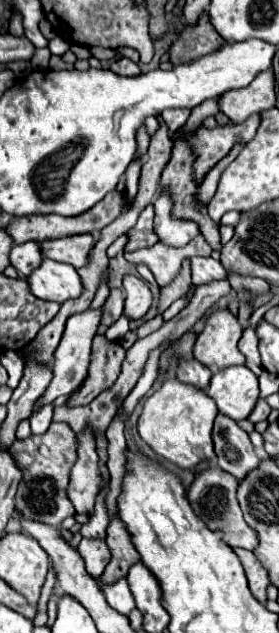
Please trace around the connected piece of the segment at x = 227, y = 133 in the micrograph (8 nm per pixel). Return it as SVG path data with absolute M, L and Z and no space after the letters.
M253 114L243 124L217 126L213 130L207 130L207 128L197 130L197 134L191 138L195 154L197 154L197 162L195 162L197 182L201 182L205 178L205 174L213 168L213 164L217 160L221 160L239 138L249 142L259 128L259 120L261 120L261 116Z

